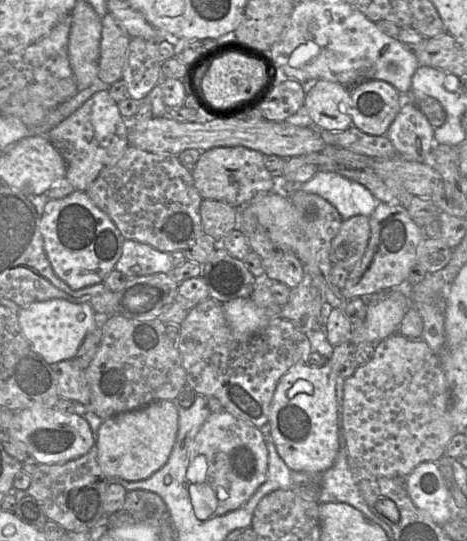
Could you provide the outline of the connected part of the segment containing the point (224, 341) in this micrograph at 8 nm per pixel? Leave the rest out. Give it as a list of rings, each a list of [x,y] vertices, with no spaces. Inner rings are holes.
[[[208,298],[191,308],[180,328],[181,335],[176,346],[186,371],[187,385],[198,394],[216,397],[227,412],[257,428],[269,422],[272,398],[281,376],[297,362],[307,362],[312,351],[306,333],[281,315],[271,317],[268,326],[259,333],[247,340],[239,340],[225,318],[223,303],[213,298]]]

